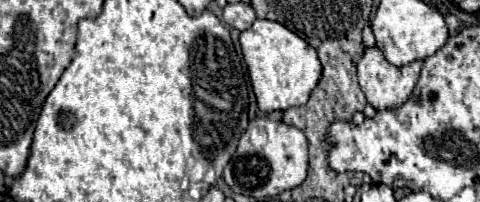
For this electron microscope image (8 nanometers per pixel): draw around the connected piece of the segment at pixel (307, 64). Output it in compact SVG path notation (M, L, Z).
M256 20L248 30L240 32L240 46L244 62L248 64L248 74L258 100L258 108L262 112L286 110L308 102L310 92L316 88L322 72L318 54L308 42L304 42L300 36L278 22Z

